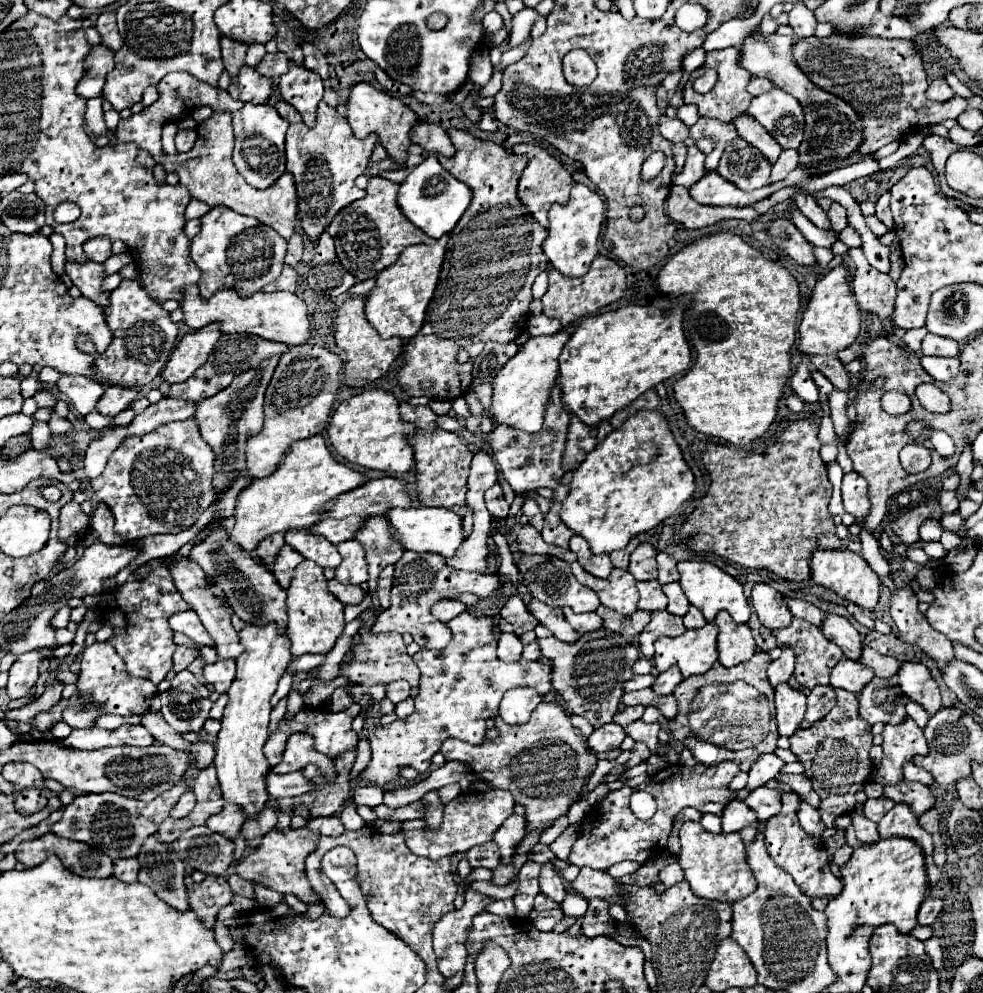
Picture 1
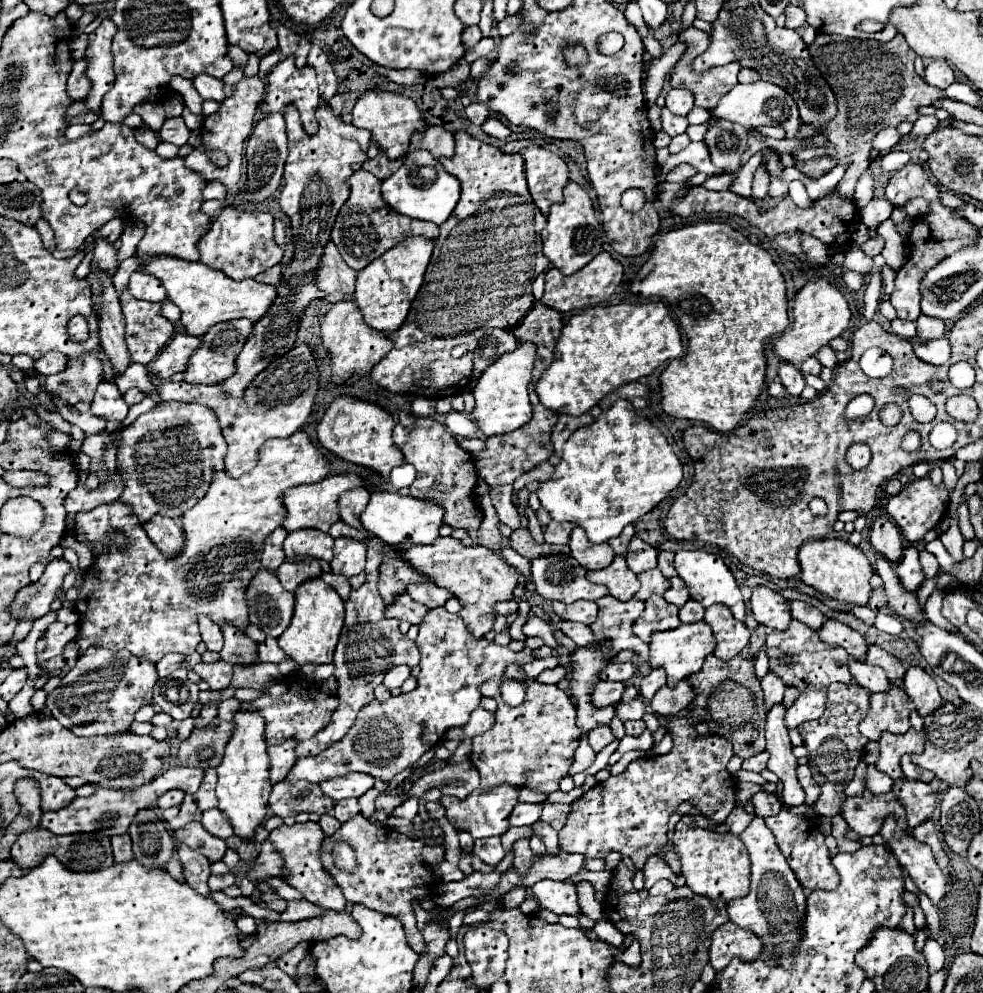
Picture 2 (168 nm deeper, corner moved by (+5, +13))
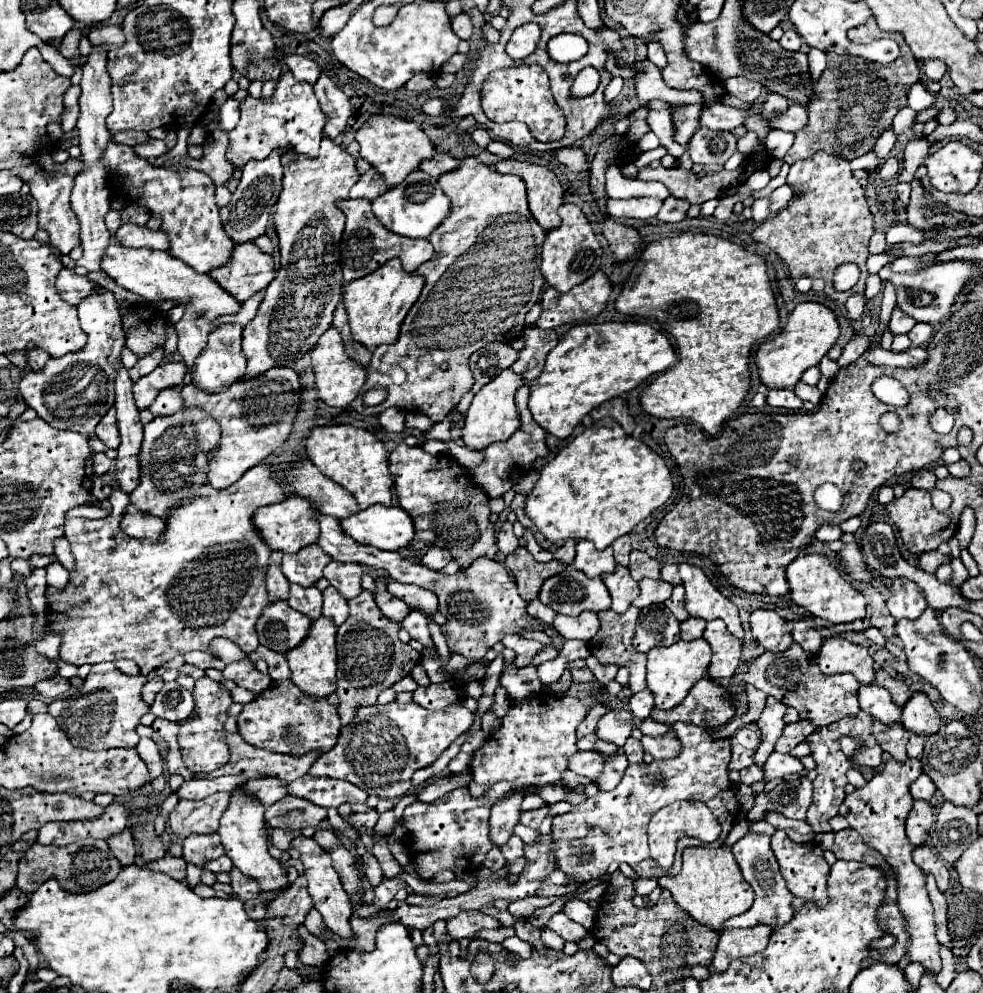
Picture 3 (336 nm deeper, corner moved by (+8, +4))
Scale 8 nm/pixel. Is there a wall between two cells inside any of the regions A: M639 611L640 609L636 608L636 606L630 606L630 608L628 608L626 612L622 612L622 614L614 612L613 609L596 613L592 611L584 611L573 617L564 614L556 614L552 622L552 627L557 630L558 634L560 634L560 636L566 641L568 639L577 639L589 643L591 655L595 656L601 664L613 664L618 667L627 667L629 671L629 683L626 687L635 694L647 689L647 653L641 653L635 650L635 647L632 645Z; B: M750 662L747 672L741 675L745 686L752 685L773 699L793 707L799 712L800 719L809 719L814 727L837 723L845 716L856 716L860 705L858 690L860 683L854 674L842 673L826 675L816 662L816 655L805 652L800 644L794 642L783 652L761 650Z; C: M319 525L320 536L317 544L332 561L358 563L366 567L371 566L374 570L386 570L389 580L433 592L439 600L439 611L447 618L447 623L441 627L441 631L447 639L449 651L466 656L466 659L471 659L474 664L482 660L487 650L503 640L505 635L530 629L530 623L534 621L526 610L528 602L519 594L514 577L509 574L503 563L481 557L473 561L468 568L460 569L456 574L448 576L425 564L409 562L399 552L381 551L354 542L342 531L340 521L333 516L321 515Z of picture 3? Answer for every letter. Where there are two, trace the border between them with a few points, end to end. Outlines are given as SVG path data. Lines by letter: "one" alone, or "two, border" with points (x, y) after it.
A: two, border (596, 613), (599, 626), (595, 635), (587, 642)
B: one
C: one

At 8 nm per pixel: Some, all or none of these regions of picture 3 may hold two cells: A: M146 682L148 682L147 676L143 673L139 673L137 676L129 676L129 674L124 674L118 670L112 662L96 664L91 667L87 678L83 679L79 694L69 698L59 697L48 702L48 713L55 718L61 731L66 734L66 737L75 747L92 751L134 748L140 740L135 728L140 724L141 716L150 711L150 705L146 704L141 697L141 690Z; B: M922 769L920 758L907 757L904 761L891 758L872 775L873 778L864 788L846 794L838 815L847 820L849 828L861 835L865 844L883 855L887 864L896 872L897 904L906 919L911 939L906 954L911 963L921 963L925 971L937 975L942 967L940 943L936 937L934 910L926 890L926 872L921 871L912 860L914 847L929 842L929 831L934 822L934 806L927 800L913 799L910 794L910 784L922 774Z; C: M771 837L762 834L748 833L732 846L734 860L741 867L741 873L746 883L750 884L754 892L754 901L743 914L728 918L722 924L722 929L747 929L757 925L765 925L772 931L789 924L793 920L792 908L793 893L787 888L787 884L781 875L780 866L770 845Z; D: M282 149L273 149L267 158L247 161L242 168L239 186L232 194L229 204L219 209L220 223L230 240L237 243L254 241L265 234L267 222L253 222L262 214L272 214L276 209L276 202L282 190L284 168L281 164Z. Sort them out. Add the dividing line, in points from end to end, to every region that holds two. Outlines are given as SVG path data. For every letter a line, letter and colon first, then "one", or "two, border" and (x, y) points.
A: one
B: two, border (914, 799), (905, 818), (906, 838), (913, 847)
C: one
D: one

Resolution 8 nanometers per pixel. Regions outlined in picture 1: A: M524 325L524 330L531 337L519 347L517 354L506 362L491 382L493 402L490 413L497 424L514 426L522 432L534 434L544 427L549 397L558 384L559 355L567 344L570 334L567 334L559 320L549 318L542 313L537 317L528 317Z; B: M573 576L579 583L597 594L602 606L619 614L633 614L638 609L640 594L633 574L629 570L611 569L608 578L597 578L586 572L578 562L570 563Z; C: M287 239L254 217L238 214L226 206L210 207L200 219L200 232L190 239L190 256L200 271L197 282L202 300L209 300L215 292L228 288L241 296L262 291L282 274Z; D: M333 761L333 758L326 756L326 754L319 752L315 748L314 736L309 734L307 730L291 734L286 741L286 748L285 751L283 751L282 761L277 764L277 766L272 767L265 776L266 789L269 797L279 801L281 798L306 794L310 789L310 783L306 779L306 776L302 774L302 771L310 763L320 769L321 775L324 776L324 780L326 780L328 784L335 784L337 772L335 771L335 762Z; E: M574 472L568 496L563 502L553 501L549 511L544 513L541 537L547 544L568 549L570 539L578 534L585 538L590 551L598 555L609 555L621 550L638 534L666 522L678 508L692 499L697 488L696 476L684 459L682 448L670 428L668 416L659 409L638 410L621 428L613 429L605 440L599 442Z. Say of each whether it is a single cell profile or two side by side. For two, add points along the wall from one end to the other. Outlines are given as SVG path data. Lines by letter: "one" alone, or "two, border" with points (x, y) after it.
A: two, border (563, 329), (547, 334), (531, 337)
B: one
C: one
D: two, border (271, 769), (277, 773), (301, 771)
E: two, border (562, 502), (562, 509), (559, 514), (560, 519), (576, 533)

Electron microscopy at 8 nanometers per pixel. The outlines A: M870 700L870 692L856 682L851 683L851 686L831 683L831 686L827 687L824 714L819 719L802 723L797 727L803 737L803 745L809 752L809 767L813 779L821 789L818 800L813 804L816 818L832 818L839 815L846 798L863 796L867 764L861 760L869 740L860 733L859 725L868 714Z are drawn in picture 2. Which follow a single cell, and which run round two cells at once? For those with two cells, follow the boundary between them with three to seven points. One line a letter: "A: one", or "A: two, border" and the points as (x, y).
A: two, border (861, 761), (855, 767), (852, 778), (844, 787), (844, 793), (847, 797)

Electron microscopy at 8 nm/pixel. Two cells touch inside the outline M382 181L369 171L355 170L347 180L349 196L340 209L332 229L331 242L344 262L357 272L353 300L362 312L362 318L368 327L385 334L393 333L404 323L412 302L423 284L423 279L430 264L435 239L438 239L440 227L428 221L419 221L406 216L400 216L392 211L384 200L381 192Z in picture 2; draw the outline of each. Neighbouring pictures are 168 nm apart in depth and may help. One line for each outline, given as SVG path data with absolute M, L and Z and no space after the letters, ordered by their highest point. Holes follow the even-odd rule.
M355 170L355 173L347 180L348 200L336 216L332 229L331 242L336 245L344 262L356 272L362 271L374 259L384 255L400 241L419 237L435 242L439 236L440 227L436 224L400 216L396 211L392 211L382 200L381 184L382 181L369 174L369 171Z
M426 238L405 239L357 272L353 300L368 327L388 335L402 326L423 284L434 244Z

